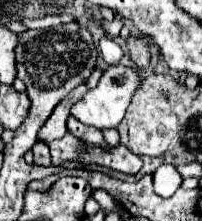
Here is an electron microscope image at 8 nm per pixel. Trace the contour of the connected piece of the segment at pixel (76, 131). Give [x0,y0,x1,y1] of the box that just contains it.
[68,117,106,147]

